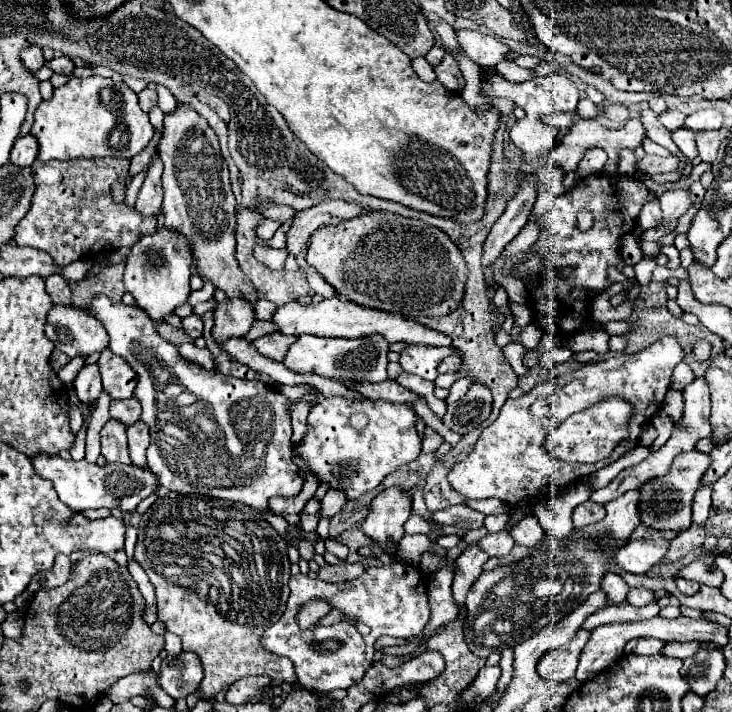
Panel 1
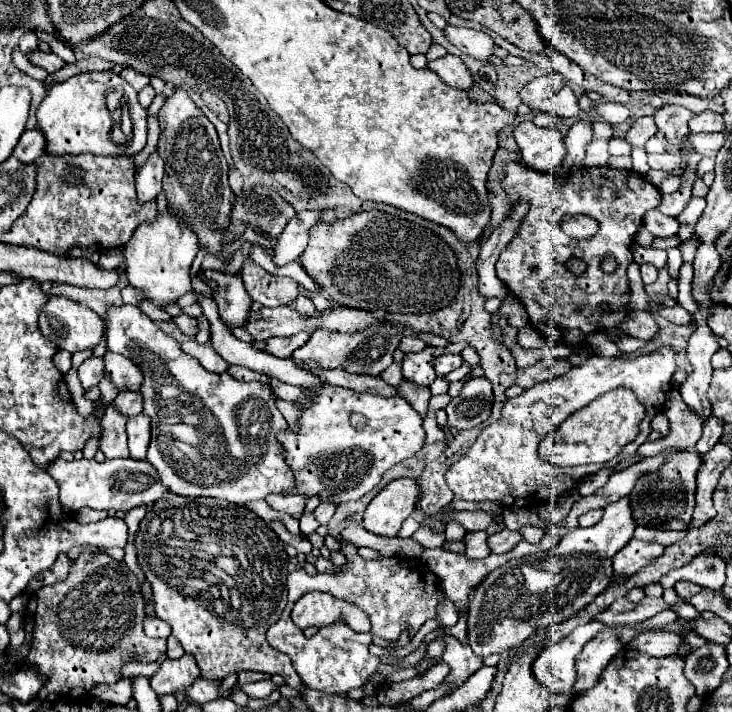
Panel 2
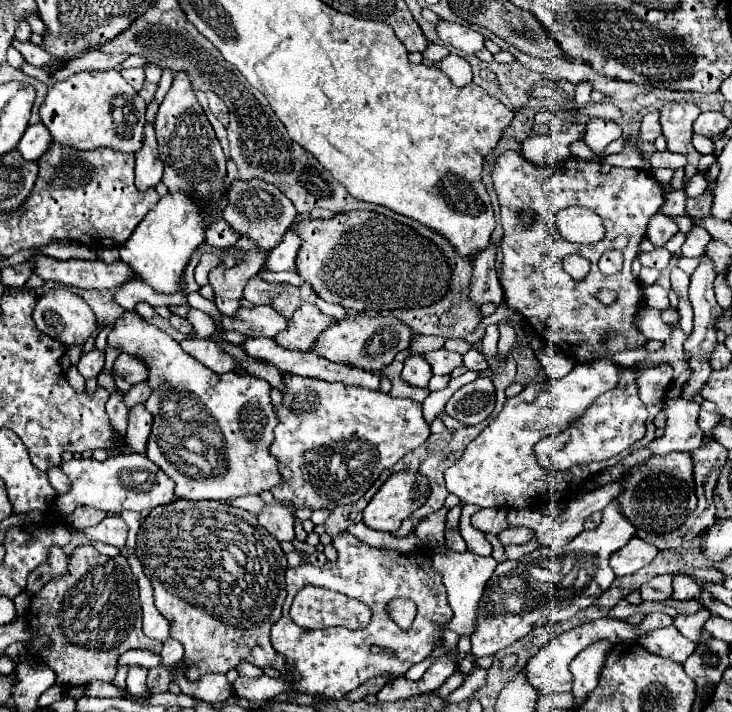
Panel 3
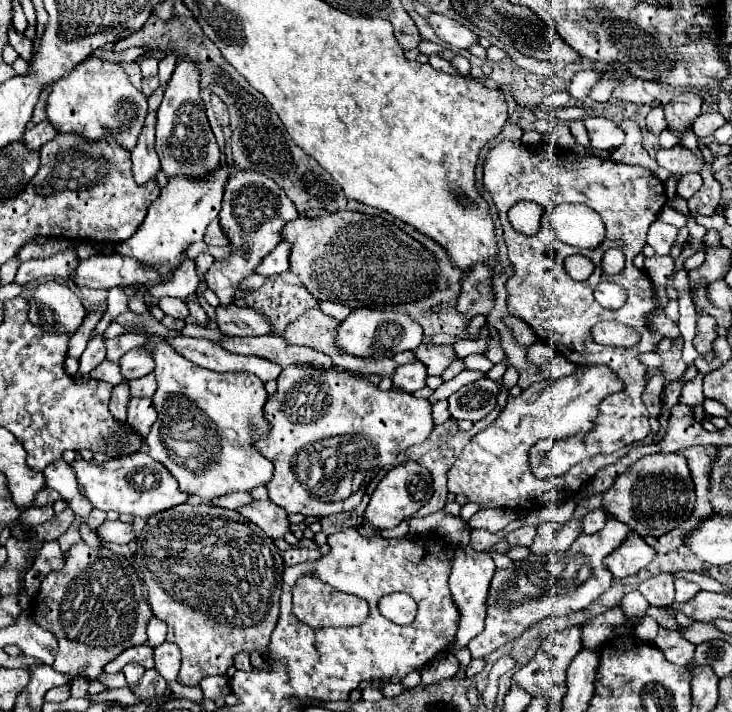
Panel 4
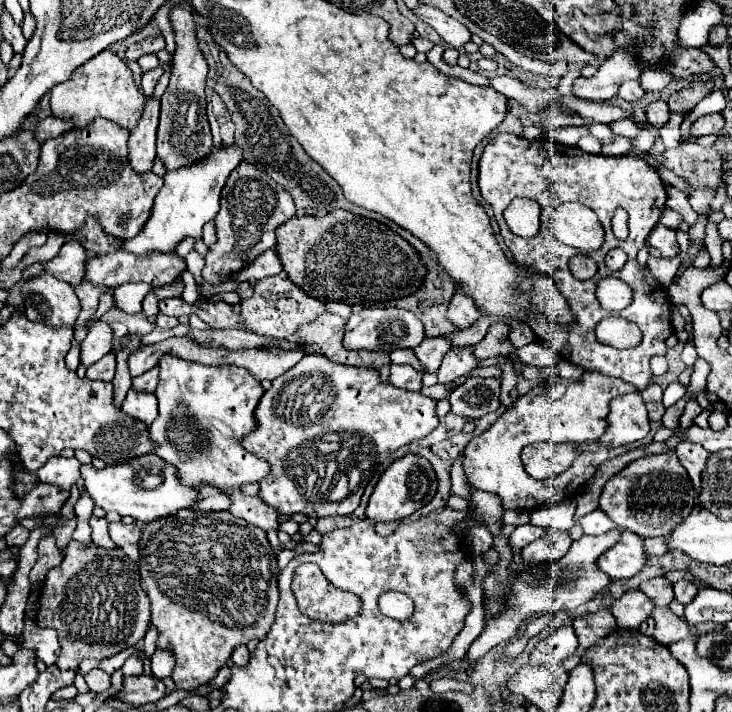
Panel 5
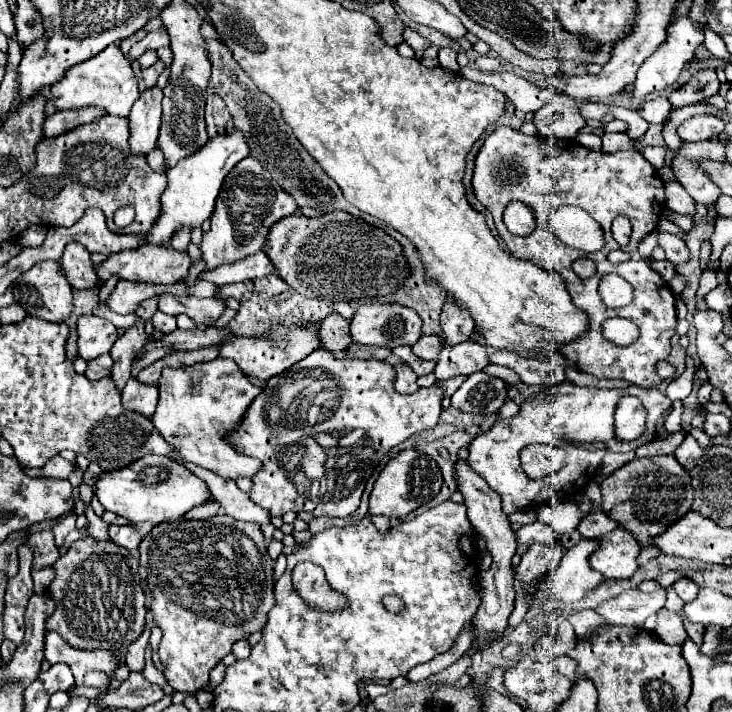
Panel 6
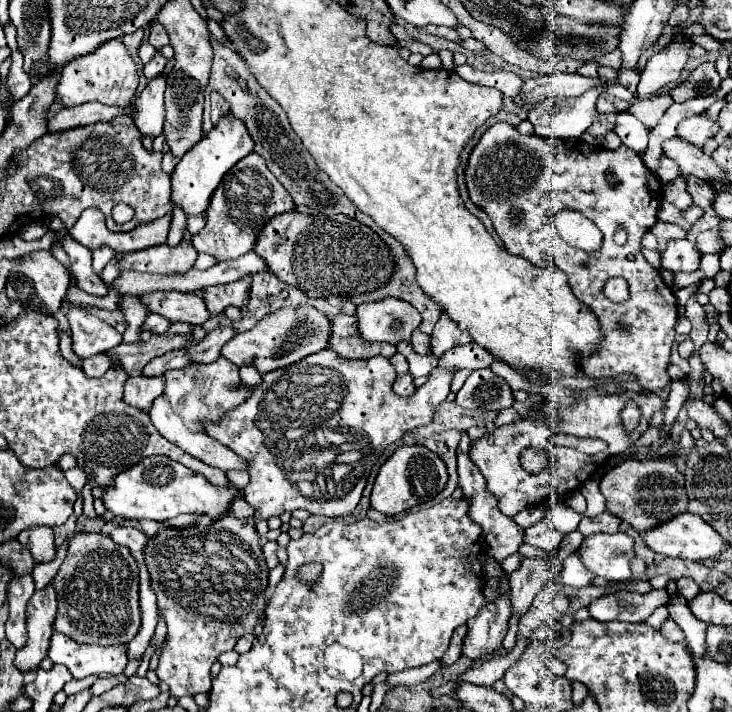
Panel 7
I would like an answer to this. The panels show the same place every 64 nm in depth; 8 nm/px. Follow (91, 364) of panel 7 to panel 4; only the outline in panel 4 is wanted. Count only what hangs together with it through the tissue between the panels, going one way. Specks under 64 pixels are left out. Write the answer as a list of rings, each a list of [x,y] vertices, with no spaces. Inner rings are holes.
[[[104,362],[104,378],[96,378],[96,380],[106,380],[106,382],[110,382],[110,384],[122,384],[124,382],[124,376],[120,374],[120,368],[118,368],[118,364],[112,364],[112,362]]]

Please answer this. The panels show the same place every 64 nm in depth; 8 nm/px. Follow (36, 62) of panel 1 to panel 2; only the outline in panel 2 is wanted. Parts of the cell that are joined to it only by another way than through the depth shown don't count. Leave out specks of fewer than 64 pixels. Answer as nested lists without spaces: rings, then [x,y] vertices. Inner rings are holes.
[[[28,32],[26,36],[22,36],[18,48],[20,48],[20,52],[22,52],[26,58],[30,58],[30,54],[38,52],[38,36],[36,36],[34,32]]]

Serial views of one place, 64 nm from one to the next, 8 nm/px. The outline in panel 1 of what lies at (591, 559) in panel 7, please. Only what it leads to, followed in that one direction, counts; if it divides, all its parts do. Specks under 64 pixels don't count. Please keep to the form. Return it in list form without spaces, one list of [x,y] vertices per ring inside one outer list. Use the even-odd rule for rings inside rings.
[[[632,540],[616,550],[616,562],[622,570],[632,574],[646,574],[648,568],[658,564],[670,548],[670,540]]]

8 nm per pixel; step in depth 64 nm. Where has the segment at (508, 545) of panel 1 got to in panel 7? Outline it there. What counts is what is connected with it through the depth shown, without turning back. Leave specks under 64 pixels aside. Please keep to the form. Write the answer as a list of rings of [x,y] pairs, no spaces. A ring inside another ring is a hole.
[[[542,518],[540,522],[528,526],[524,530],[524,542],[532,544],[544,552],[558,552],[562,534],[552,526],[552,522],[548,518]]]

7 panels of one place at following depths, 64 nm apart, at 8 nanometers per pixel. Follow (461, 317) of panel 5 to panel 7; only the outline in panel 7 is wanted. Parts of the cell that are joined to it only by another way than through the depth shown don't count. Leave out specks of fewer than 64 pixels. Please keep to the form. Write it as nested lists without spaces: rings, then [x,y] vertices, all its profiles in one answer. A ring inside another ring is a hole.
[[[448,314],[440,316],[434,332],[432,332],[432,354],[440,358],[446,350],[458,346],[458,344],[468,344],[472,342],[470,334],[462,328],[456,328],[456,322],[450,320]]]

